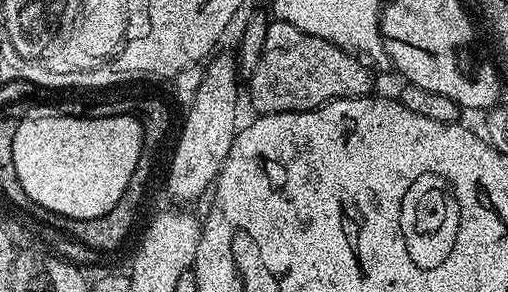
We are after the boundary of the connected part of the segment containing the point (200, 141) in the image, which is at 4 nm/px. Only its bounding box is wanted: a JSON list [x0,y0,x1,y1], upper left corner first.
[168,55,242,200]

